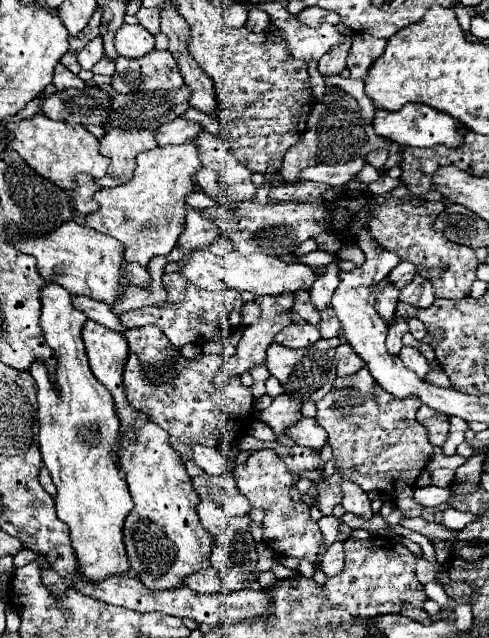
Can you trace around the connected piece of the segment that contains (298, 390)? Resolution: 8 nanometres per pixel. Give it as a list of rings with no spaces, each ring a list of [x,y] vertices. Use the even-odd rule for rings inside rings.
[[[330,338],[330,340],[318,340],[316,344],[312,344],[308,348],[292,350],[292,348],[286,348],[286,346],[280,346],[278,342],[274,342],[268,348],[266,366],[268,366],[270,374],[274,378],[278,378],[278,382],[284,386],[284,390],[290,398],[296,398],[298,402],[308,402],[308,400],[318,402],[320,398],[324,398],[324,394],[328,394],[328,390],[332,388],[332,382],[336,380],[334,352],[336,352],[338,344],[340,344],[340,338]]]

